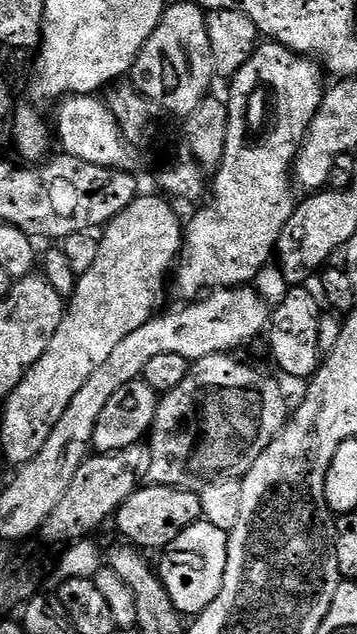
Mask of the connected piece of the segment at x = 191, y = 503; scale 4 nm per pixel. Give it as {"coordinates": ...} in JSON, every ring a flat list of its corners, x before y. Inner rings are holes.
{"coordinates":[[151,484,136,488,133,495,115,513,113,524,119,527,119,532,123,535,120,537,136,549,162,550,168,548,189,526,196,524,202,514,199,493,191,491,190,487,170,488,164,484]]}

